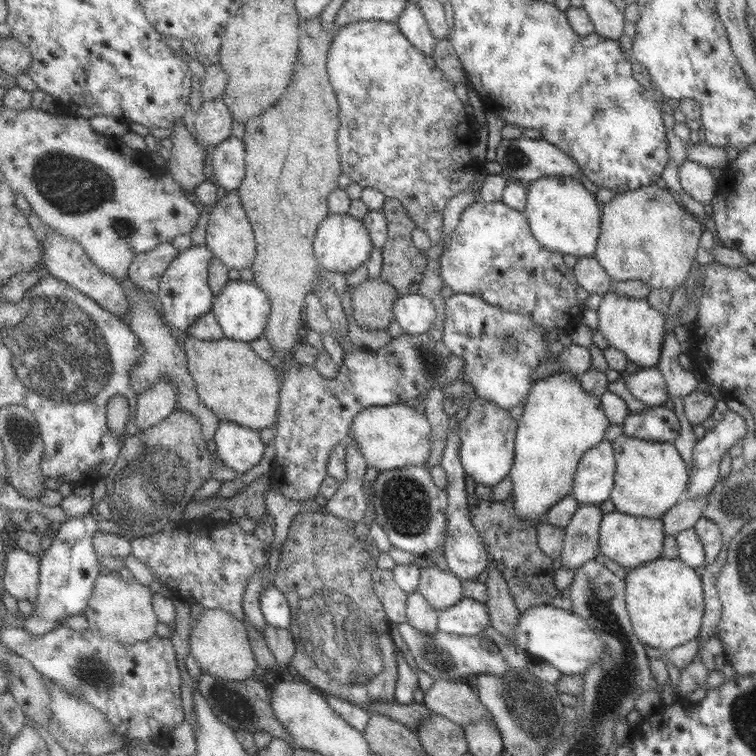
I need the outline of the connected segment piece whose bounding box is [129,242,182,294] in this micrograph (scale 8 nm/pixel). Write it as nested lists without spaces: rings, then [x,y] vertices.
[[[166,242],[149,252],[138,254],[131,263],[129,278],[139,288],[157,294],[161,290],[163,275],[181,253],[171,242]]]

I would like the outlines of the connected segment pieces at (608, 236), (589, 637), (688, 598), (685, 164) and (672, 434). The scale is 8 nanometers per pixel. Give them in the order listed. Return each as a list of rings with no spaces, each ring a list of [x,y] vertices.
[[[653,184],[616,193],[609,202],[601,205],[600,211],[600,232],[592,256],[612,282],[641,280],[651,289],[665,288],[671,293],[685,283],[691,270],[691,262],[696,258],[695,252],[704,226],[689,212],[685,213],[687,210],[667,188],[660,189]]]
[[[549,603],[531,606],[519,613],[519,621],[513,629],[513,640],[529,660],[545,661],[560,673],[568,675],[583,674],[591,663],[599,663],[605,647],[603,640],[589,628],[585,620]]]
[[[661,556],[628,570],[624,583],[624,600],[628,617],[635,637],[642,645],[647,644],[651,648],[667,650],[685,644],[698,636],[704,614],[702,580],[698,570],[686,566],[677,557],[667,559]]]
[[[687,159],[680,164],[678,181],[691,199],[703,204],[710,203],[717,190],[717,180],[710,170]]]
[[[659,405],[648,407],[639,413],[628,413],[622,423],[622,435],[651,442],[673,443],[679,435],[680,426],[673,409]]]

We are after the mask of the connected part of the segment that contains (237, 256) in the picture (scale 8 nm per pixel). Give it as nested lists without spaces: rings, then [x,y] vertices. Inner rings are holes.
[[[239,189],[225,191],[216,203],[216,207],[208,215],[208,228],[205,236],[207,246],[214,255],[221,257],[230,269],[245,270],[252,268],[258,255],[258,244],[255,238],[254,226],[243,207]]]

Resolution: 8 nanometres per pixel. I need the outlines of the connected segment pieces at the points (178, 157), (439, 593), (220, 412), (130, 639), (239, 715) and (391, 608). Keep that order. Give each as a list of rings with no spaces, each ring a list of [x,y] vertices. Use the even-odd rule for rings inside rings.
[[[183,122],[174,128],[171,137],[174,145],[168,161],[169,172],[183,186],[183,190],[194,198],[197,187],[206,180],[203,160],[209,156],[208,152]]]
[[[428,567],[422,570],[419,592],[437,609],[447,609],[463,599],[463,584],[454,573]]]
[[[187,336],[185,345],[190,373],[198,384],[198,393],[220,420],[257,431],[278,423],[282,375],[273,362],[270,363],[255,352],[251,343],[227,337],[221,340],[201,340]]]
[[[103,573],[97,580],[87,610],[83,613],[91,625],[121,644],[137,644],[157,634],[159,618],[154,608],[154,596],[149,584],[142,580],[123,580],[115,574]]]
[[[205,672],[199,674],[193,680],[197,682],[199,692],[205,695],[214,712],[236,731],[243,729],[251,732],[251,734],[269,732],[273,738],[281,738],[290,743],[289,733],[283,727],[283,723],[277,719],[277,714],[271,703],[273,699],[271,699],[271,694],[269,694],[269,690],[267,690],[267,686],[263,682],[257,682],[257,680],[253,680],[252,678],[244,681],[219,679]]]
[[[378,570],[374,573],[374,589],[383,600],[383,606],[387,609],[389,620],[392,623],[408,622],[408,598],[409,593],[401,588],[391,570]]]

